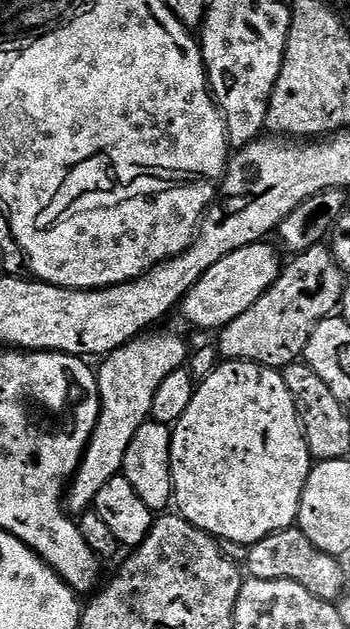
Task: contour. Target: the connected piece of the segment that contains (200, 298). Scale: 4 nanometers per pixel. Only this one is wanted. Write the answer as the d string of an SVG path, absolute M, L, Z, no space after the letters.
M261 241L242 249L234 249L234 253L230 253L230 257L222 257L218 265L210 265L210 269L202 273L198 285L194 285L194 289L190 289L190 293L184 296L182 312L184 311L185 321L192 327L216 333L220 328L230 325L234 317L242 317L242 313L246 313L246 309L250 309L250 305L258 301L258 297L265 295L280 276L281 252L270 244L271 242Z

